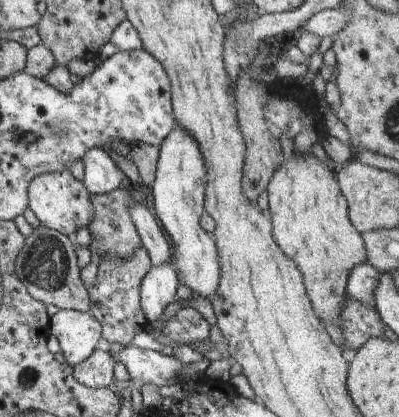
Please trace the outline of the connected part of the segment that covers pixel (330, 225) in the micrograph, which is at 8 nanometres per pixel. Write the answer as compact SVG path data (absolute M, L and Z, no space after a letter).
M295 153L278 167L267 184L274 242L299 268L315 315L326 325L341 326L351 270L369 261L363 236L349 217L336 174L314 155Z

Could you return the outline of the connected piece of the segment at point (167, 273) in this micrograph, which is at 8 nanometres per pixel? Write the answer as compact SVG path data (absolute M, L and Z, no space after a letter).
M173 264L153 266L146 273L141 284L141 307L149 323L160 320L165 309L175 306L178 284Z

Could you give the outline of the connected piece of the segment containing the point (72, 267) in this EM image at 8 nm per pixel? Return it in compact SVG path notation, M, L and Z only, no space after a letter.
M43 225L25 238L24 246L15 260L16 276L30 296L45 305L88 313L91 310L91 298L80 279L80 269L70 236Z

